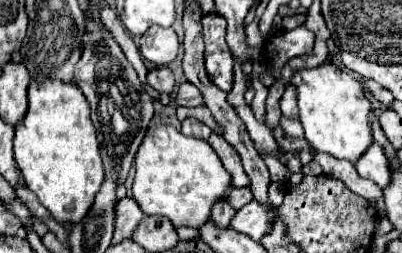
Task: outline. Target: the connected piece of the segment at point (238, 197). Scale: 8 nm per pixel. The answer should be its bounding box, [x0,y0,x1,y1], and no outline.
[229,186,253,208]

